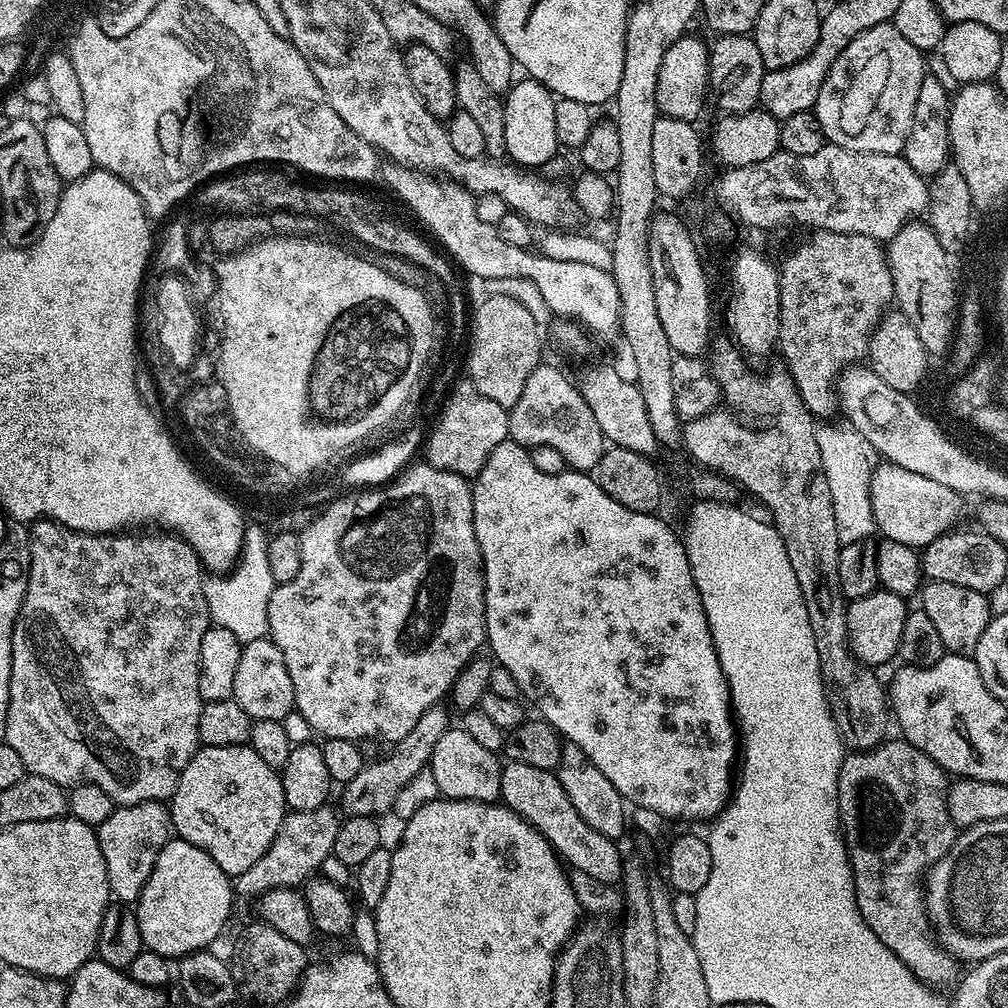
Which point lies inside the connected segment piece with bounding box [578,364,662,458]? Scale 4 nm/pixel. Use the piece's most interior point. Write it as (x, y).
(619, 409)

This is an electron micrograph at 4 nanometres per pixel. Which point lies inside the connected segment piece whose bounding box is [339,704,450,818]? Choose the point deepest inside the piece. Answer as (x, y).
(374, 790)

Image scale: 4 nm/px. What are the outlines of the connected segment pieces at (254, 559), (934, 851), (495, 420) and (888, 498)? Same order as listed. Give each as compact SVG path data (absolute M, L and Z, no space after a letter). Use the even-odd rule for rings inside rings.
M245 527L244 548L231 571L227 575L216 574L204 580L209 621L217 628L230 630L230 634L234 634L234 638L238 638L241 645L263 640L268 636L268 603L270 594L276 588L270 574L268 541L269 537L264 536L262 529Z
M885 739L875 748L845 755L838 782L840 830L848 848L860 917L870 930L874 930L882 946L894 950L917 978L937 990L944 990L947 984L955 985L961 979L962 968L956 957L940 947L929 925L922 877L948 853L958 835L957 825L952 823L948 809L950 776L938 766L938 762L934 762L934 758L922 754L922 750L909 740L892 739Z
M467 378L457 379L452 384L435 422L436 425L432 430L430 428L422 448L423 459L435 468L465 478L477 476L482 466L486 466L490 450L509 439L508 409L498 406L498 402L493 402L491 398L486 398L486 394L482 394L482 390L475 388Z
M880 462L872 469L869 482L869 500L873 512L875 531L885 540L902 542L917 550L923 548L944 532L951 532L964 516L965 497L959 492L926 478L923 474L914 474L914 470L902 470L902 466Z

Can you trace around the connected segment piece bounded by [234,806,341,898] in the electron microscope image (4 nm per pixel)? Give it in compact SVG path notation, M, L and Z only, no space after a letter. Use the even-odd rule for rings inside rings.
M325 806L305 812L289 811L282 826L278 826L278 834L274 834L274 842L270 842L270 850L266 850L266 854L262 854L262 858L258 858L258 862L254 862L250 870L235 877L235 895L259 898L275 888L296 888L313 874L319 873L323 862L332 855L334 834L338 834L340 829L341 817L337 809L333 808Z

